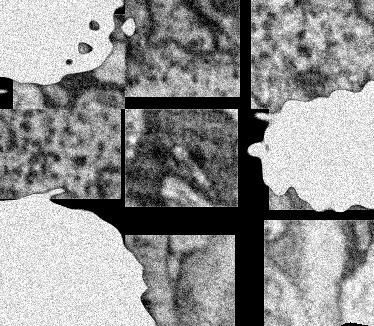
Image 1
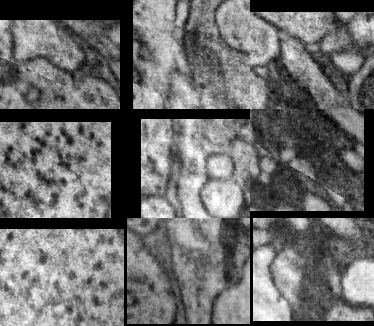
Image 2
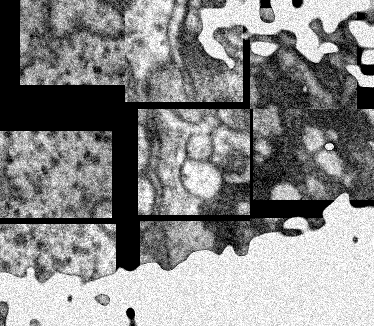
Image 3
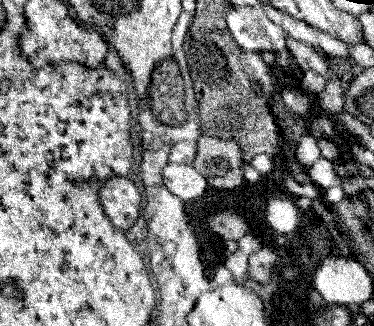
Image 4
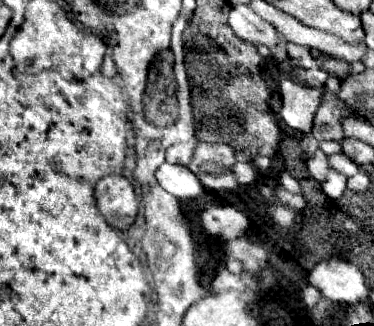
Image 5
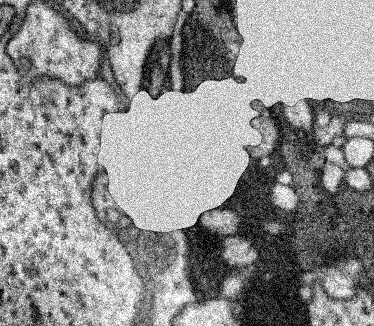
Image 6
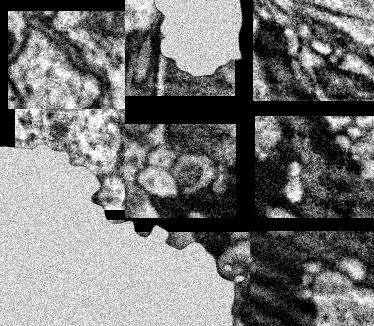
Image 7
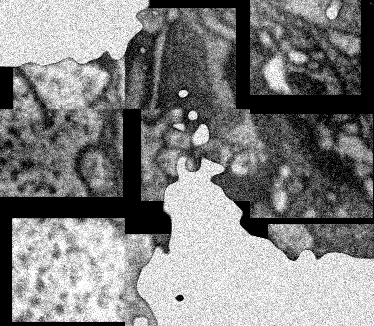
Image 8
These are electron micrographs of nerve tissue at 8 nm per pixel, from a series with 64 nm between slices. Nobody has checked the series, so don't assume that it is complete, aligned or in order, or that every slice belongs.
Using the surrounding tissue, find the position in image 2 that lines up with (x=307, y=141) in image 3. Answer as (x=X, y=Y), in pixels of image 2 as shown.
(x=279, y=145)

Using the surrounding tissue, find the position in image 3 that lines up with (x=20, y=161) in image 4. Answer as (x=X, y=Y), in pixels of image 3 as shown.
(x=7, y=183)

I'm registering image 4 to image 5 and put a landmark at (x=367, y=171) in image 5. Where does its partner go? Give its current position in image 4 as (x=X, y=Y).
(x=367, y=171)

